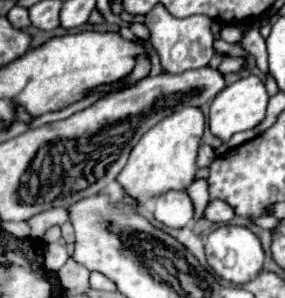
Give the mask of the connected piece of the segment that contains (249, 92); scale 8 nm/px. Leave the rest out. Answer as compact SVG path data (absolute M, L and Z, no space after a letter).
M254 74L246 76L246 78L240 78L238 82L226 86L224 90L220 90L216 94L216 98L212 100L210 104L210 132L214 136L218 136L220 140L228 142L236 132L242 132L242 130L250 130L254 128L256 124L262 122L264 114L266 114L266 104L268 104L268 94L266 94L266 88L262 84L262 80Z

